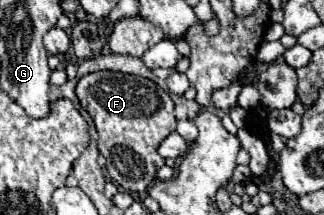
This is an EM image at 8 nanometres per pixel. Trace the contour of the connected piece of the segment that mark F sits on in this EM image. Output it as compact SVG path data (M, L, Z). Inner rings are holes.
M93 72L83 78L79 78L75 94L81 102L81 106L87 110L87 114L93 118L97 128L97 146L99 152L107 160L107 172L109 176L121 184L125 190L133 194L145 192L155 182L155 172L165 164L165 160L159 156L157 148L159 144L175 130L175 114L173 114L173 100L167 92L163 92L153 80L137 78L121 72Z

